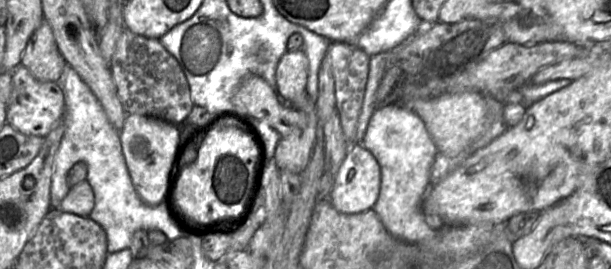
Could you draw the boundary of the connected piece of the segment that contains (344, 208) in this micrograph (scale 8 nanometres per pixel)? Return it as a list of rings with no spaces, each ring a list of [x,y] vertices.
[[[351,145],[338,172],[328,199],[333,207],[346,214],[355,214],[374,208],[381,187],[381,168],[374,155],[363,145]]]

